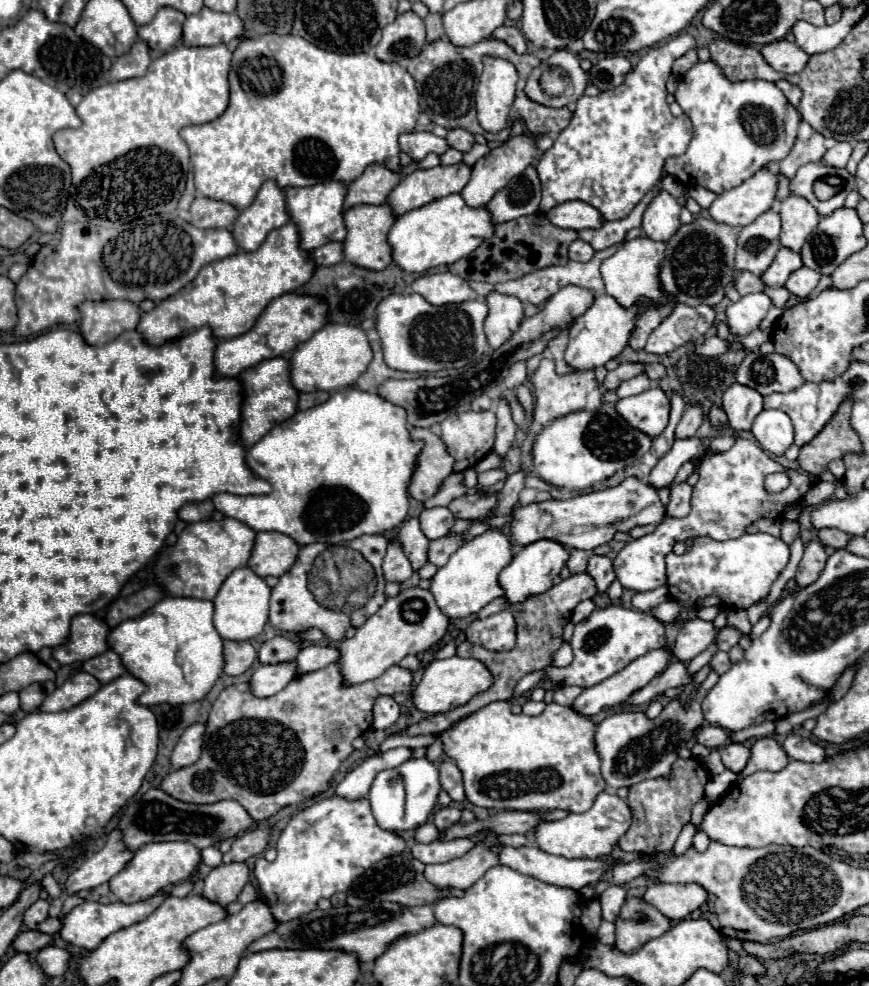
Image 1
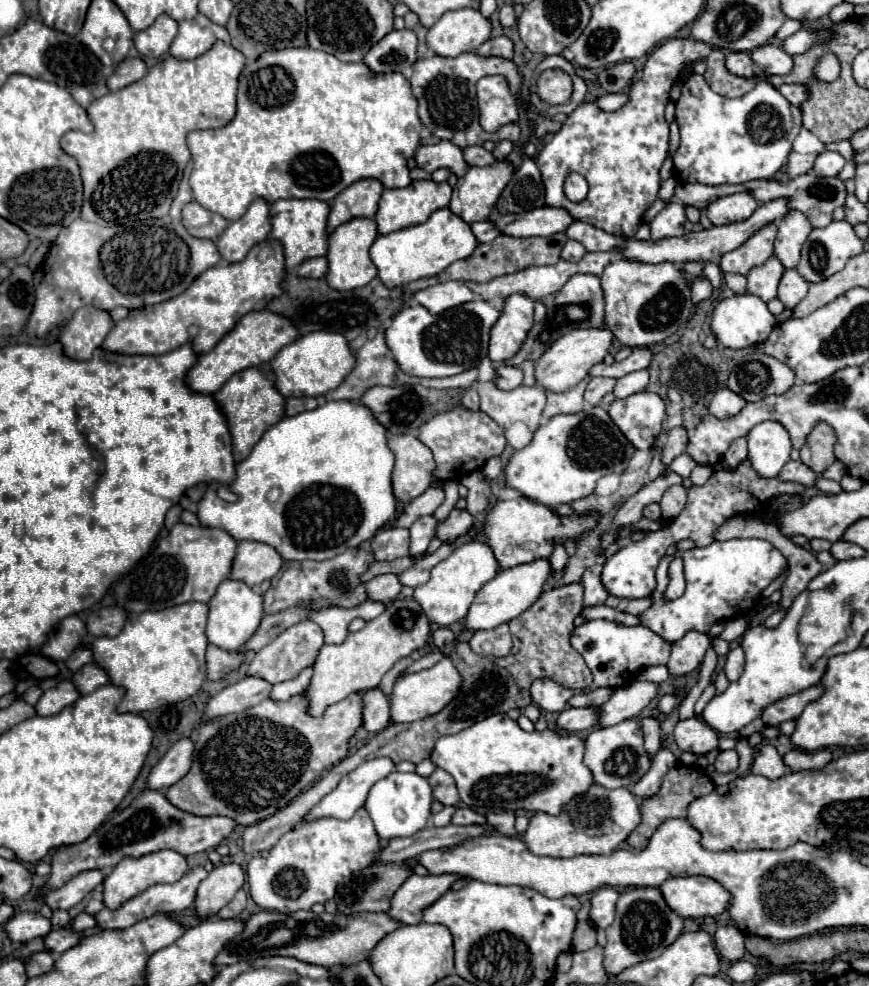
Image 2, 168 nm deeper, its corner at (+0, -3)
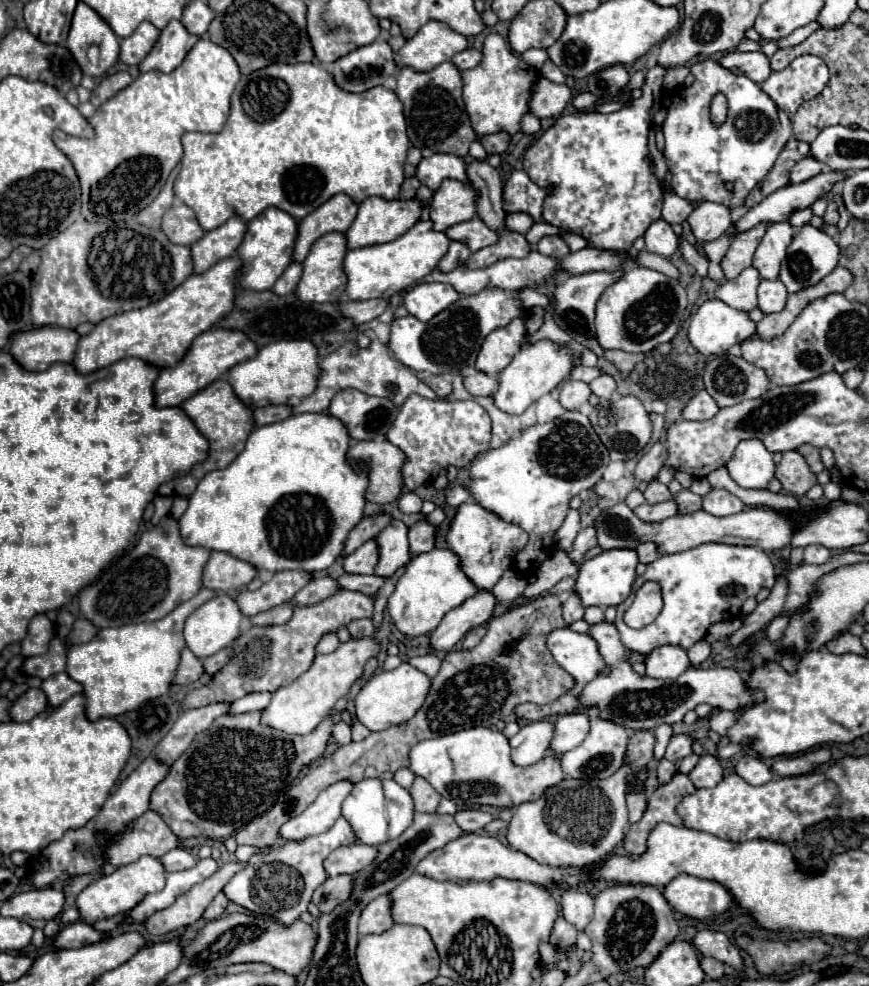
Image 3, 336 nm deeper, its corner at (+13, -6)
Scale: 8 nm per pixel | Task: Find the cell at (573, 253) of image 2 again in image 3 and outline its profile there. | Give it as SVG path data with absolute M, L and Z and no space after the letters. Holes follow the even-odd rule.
M543 236L537 244L537 250L555 260L561 260L569 254L569 246L565 244L565 240L561 236Z

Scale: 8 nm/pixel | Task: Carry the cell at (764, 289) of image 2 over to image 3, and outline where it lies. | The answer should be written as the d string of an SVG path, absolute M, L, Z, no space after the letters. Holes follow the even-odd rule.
M751 266L743 270L737 278L725 280L723 284L719 284L715 290L715 296L735 310L751 312L753 308L757 308L759 280L761 280L759 274L755 274L755 268Z

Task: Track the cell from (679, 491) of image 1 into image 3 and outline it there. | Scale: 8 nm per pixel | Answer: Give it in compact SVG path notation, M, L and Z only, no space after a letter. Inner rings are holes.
M651 480L649 486L647 486L647 490L643 494L645 494L645 500L649 504L659 504L659 502L665 502L667 498L671 498L671 492L667 490L667 486L661 484L661 482L657 482L657 480Z

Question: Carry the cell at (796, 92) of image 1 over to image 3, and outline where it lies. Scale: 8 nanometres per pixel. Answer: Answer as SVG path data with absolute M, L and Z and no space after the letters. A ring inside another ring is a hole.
M795 58L787 68L773 72L761 88L785 112L795 114L797 108L815 98L827 84L829 70L821 58Z

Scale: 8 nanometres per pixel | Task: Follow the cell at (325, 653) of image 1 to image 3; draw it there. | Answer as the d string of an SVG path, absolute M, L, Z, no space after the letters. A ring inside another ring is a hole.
M247 694L235 702L229 704L227 714L243 714L243 712L255 712L255 710L263 710L263 706L267 706L267 702L271 700L271 694Z

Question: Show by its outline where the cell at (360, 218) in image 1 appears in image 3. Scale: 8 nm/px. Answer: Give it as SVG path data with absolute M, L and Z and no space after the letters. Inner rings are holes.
M325 234L323 238L319 238L309 256L303 260L303 276L295 288L295 296L301 300L301 302L317 302L317 304L323 304L323 302L337 302L341 298L341 294L345 292L345 274L343 274L343 258L347 254L347 242L345 242L345 236L343 234Z

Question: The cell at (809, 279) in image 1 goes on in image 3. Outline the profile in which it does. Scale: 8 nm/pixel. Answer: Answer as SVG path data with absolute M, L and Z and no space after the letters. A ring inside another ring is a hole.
M761 280L757 290L757 300L759 300L759 310L763 314L781 312L787 302L787 290L781 280L771 280L771 282Z

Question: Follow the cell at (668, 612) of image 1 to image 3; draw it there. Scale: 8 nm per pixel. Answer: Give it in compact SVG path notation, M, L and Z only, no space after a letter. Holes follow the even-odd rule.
M601 622L591 626L589 636L597 642L599 654L603 656L609 674L599 674L593 682L589 682L579 694L579 706L573 712L585 712L591 706L597 706L599 718L621 724L627 730L651 730L659 724L677 724L683 716L693 710L697 704L711 704L713 708L723 708L735 712L739 706L747 706L747 702L755 702L759 694L751 694L751 690L743 690L743 676L735 668L687 668L675 680L655 680L649 676L641 676L631 668L627 648L619 640L619 632L615 624Z

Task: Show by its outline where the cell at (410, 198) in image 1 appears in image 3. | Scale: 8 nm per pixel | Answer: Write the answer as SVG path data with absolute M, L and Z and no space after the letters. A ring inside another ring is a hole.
M367 198L359 204L357 218L345 232L347 250L391 242L391 240L403 236L419 220L419 216L421 216L421 204L415 198L413 200L391 200L391 202L387 202L383 198Z

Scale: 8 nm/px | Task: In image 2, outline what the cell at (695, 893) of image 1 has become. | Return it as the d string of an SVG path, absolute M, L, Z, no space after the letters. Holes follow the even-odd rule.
M672 877L660 885L666 905L680 917L720 915L730 903L728 891L708 877Z

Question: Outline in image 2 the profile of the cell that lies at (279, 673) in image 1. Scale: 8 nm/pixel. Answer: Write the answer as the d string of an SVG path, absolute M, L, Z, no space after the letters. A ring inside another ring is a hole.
M244 677L234 685L228 685L218 695L214 695L204 711L206 719L214 719L228 713L240 713L248 707L258 705L260 701L268 699L272 691L272 683L260 677Z

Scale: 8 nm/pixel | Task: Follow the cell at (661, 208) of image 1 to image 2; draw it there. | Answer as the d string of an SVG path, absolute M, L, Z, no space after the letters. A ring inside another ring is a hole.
M668 201L666 207L650 221L650 237L654 241L664 237L680 237L684 235L684 205L678 201Z

